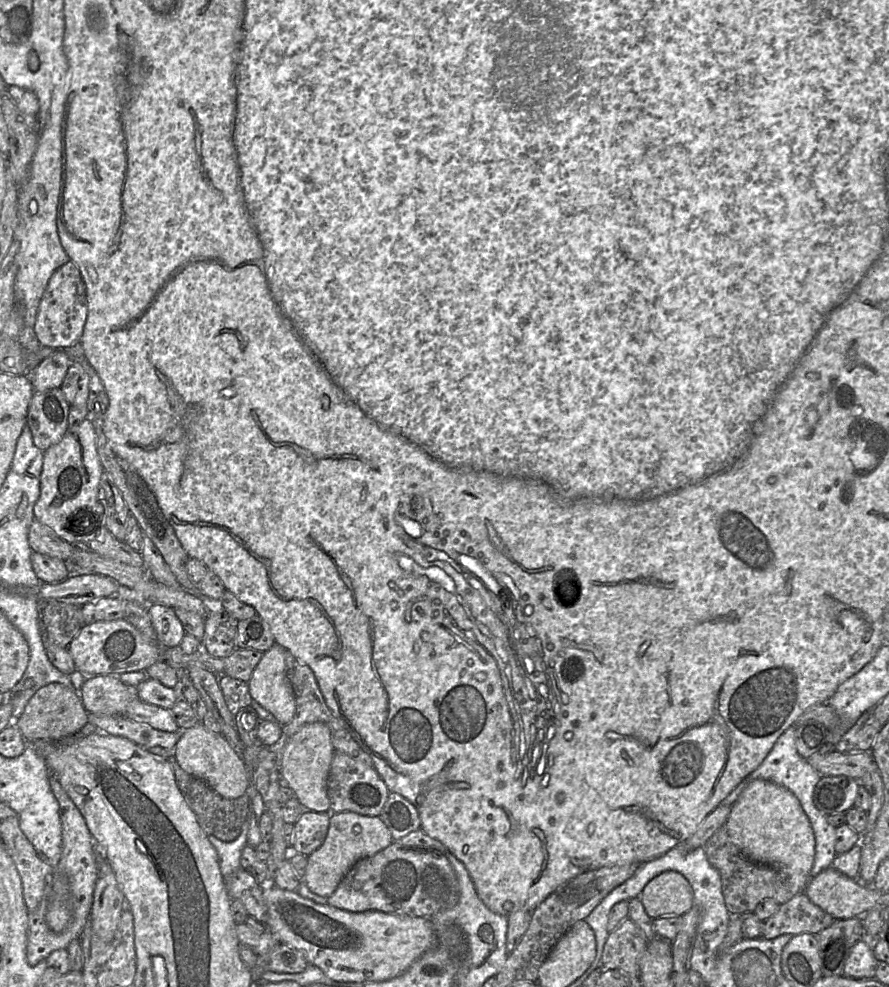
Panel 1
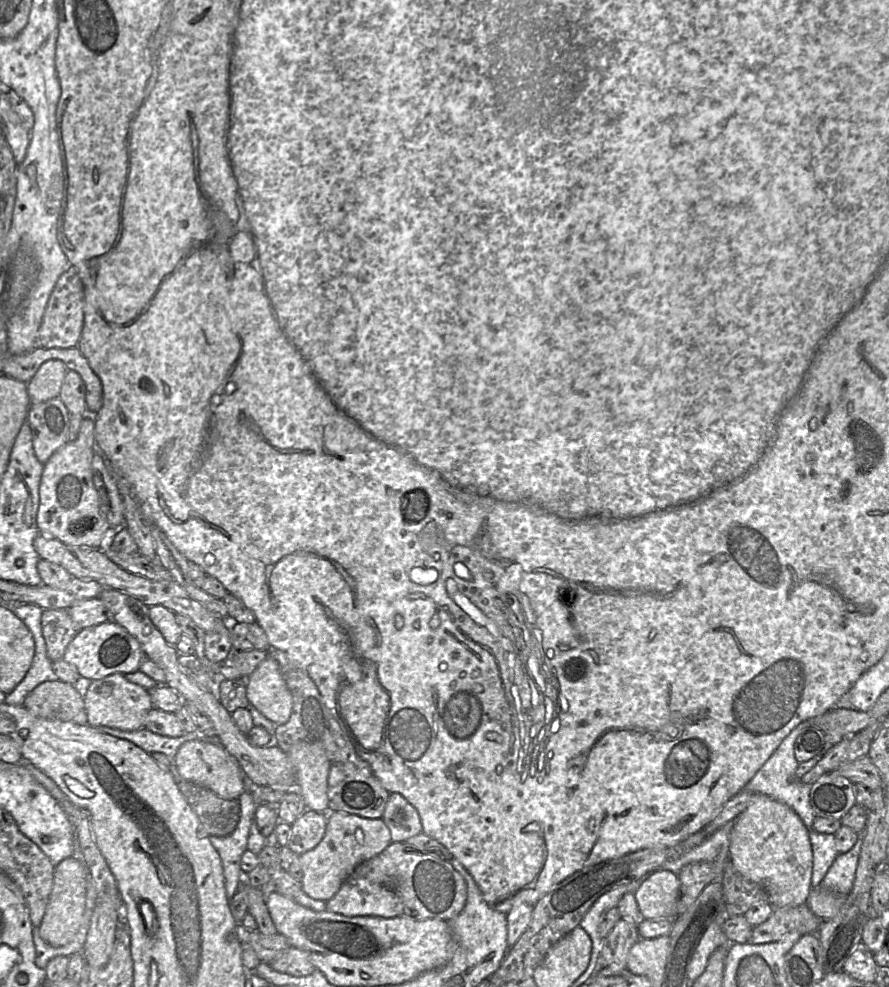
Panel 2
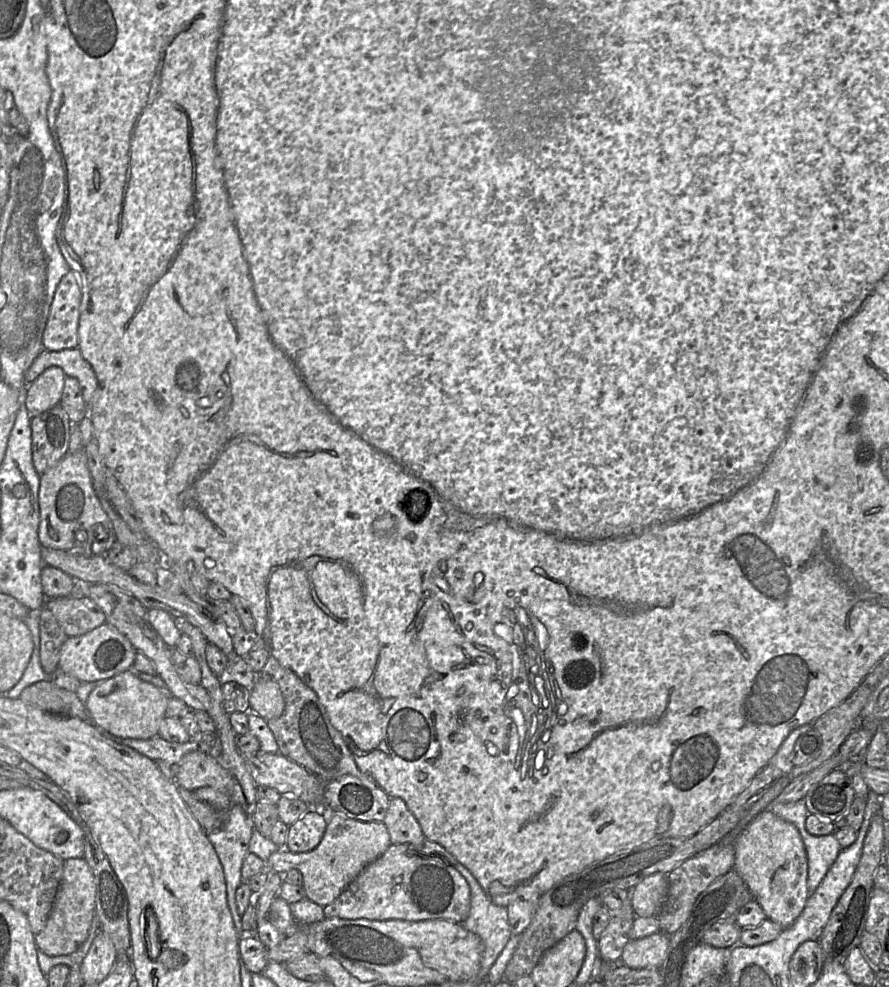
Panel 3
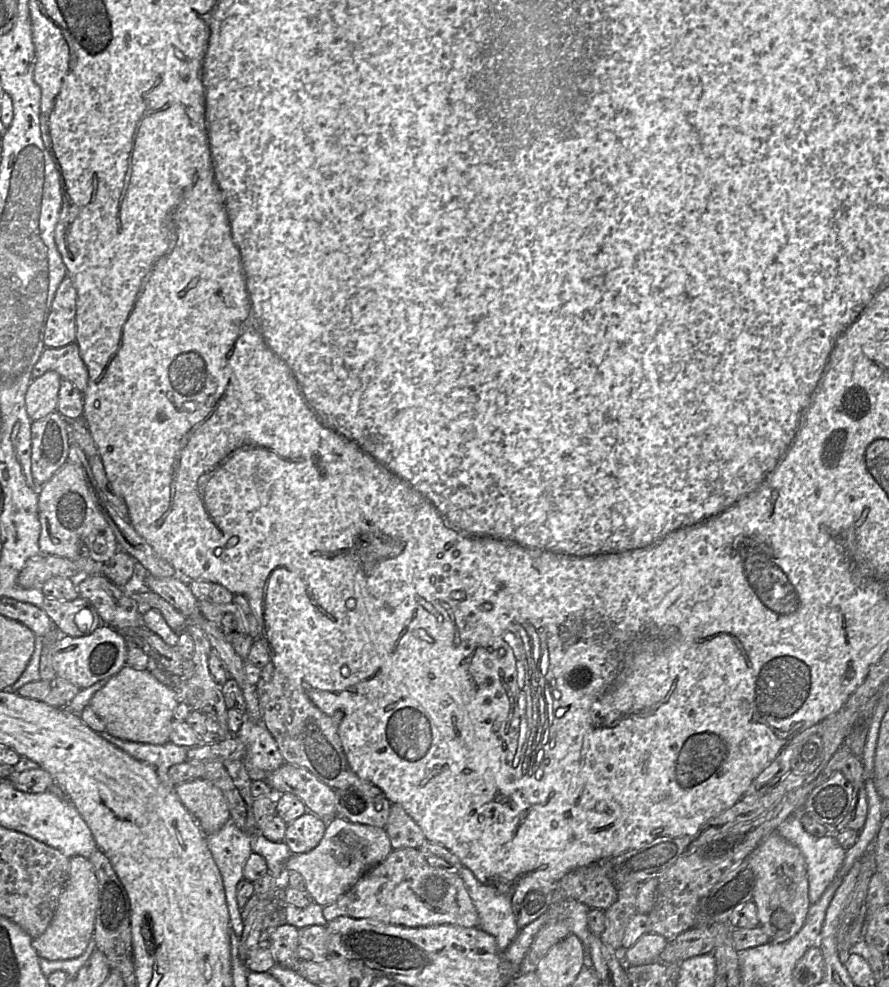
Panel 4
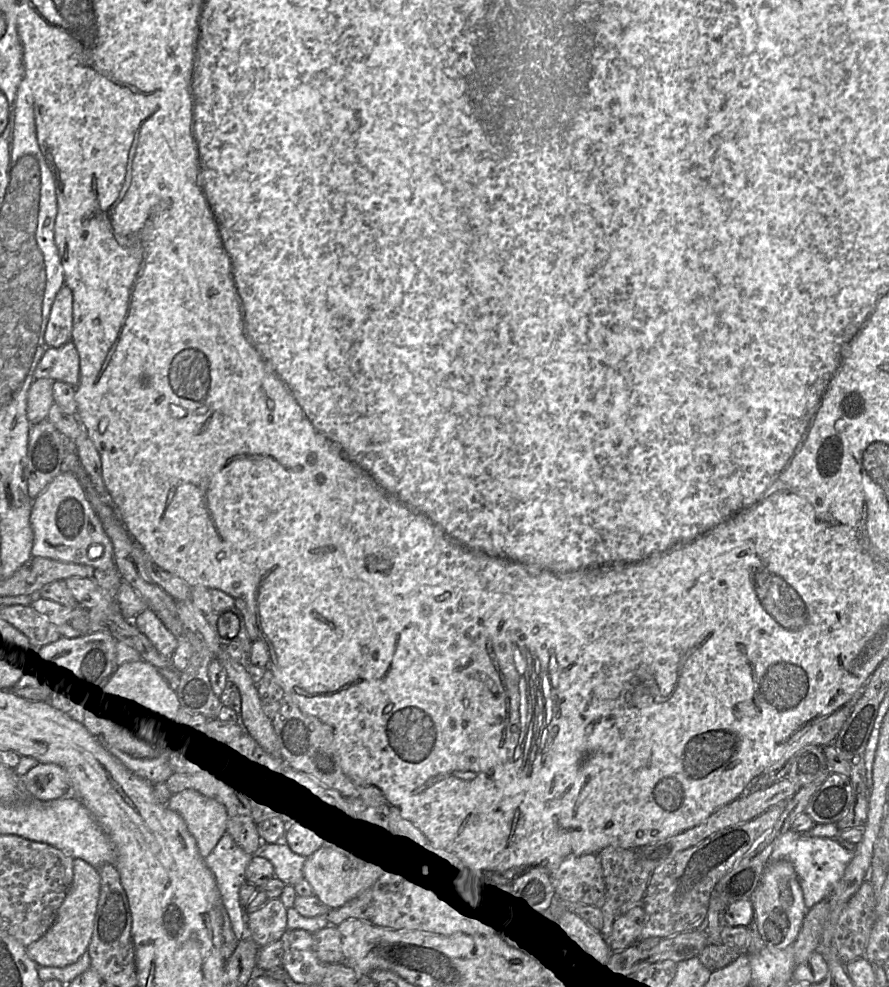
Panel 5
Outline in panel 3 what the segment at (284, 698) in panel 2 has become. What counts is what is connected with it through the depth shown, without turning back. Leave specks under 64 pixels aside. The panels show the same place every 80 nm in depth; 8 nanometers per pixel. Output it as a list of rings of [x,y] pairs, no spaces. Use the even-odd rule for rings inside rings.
[[[258,673],[257,679],[255,680],[253,687],[249,692],[249,707],[254,711],[254,713],[257,713],[260,717],[262,717],[266,721],[272,718],[280,717],[285,709],[285,700],[278,684],[268,679],[259,678],[259,673]]]

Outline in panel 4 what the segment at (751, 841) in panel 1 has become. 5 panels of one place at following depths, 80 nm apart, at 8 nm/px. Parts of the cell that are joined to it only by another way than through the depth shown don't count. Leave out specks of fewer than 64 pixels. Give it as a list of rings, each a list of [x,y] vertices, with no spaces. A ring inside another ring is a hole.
[[[773,832],[747,856],[747,860],[755,876],[752,901],[757,908],[759,926],[768,935],[769,942],[783,943],[795,936],[801,929],[811,905],[808,898],[805,858],[798,847],[783,838],[778,832]]]

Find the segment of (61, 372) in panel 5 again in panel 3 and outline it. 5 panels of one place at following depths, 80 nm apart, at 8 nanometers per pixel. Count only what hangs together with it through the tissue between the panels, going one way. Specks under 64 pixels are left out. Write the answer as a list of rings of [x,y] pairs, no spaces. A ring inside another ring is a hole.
[[[78,347],[63,349],[60,351],[49,351],[49,350],[43,349],[24,374],[24,378],[27,383],[27,386],[28,384],[32,383],[32,381],[35,380],[45,369],[47,369],[50,366],[58,366],[61,369],[63,369],[66,376],[74,377],[78,380],[82,389],[82,395],[83,395],[84,401],[87,404],[87,416],[88,416],[89,406],[91,405],[93,398],[96,395],[98,390],[98,380],[94,372],[94,369],[92,368],[90,363],[82,356],[80,349]]]

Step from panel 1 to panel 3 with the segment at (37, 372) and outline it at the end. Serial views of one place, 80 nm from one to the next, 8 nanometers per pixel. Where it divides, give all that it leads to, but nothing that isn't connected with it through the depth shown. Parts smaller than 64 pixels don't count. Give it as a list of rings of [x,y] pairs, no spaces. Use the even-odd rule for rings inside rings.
[[[50,366],[28,384],[25,406],[31,417],[60,403],[65,377],[63,369],[58,366]]]

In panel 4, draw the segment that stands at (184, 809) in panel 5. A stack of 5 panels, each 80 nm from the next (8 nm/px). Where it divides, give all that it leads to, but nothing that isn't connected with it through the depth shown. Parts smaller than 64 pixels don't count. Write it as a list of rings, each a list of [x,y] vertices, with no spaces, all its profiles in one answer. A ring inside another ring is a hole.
[[[195,779],[176,785],[174,789],[205,836],[220,830],[230,818],[222,791],[210,781]]]

